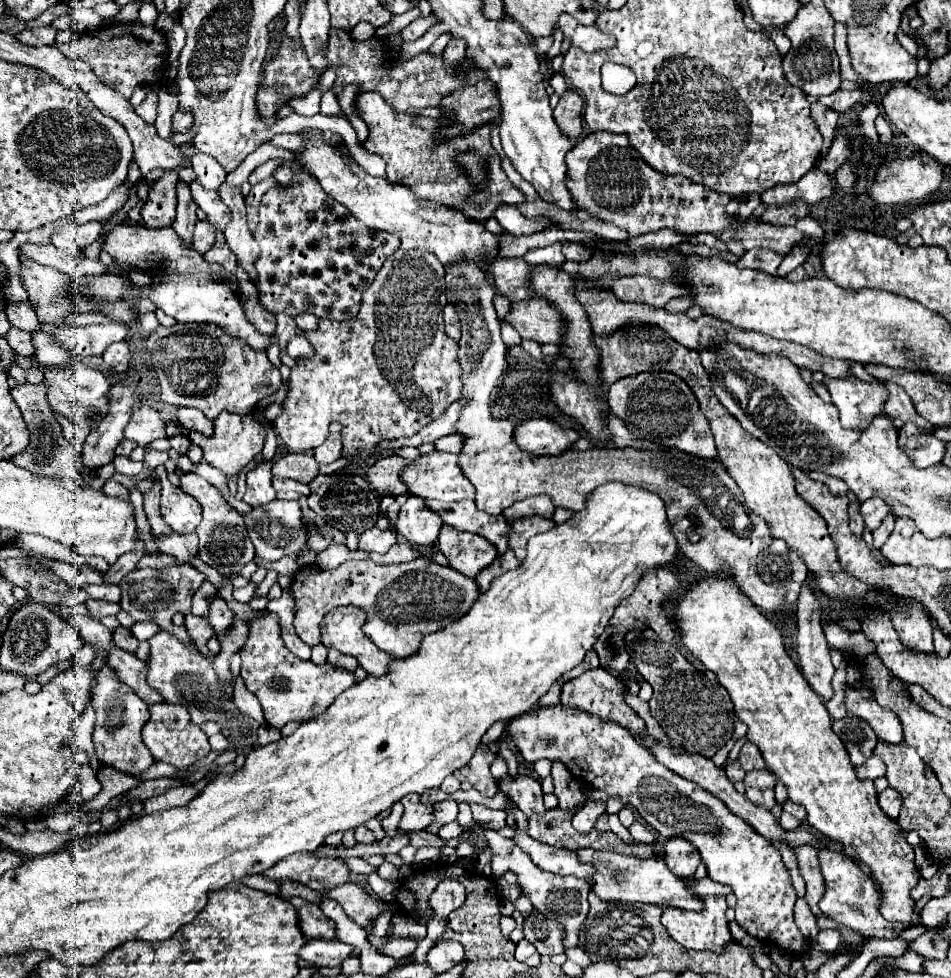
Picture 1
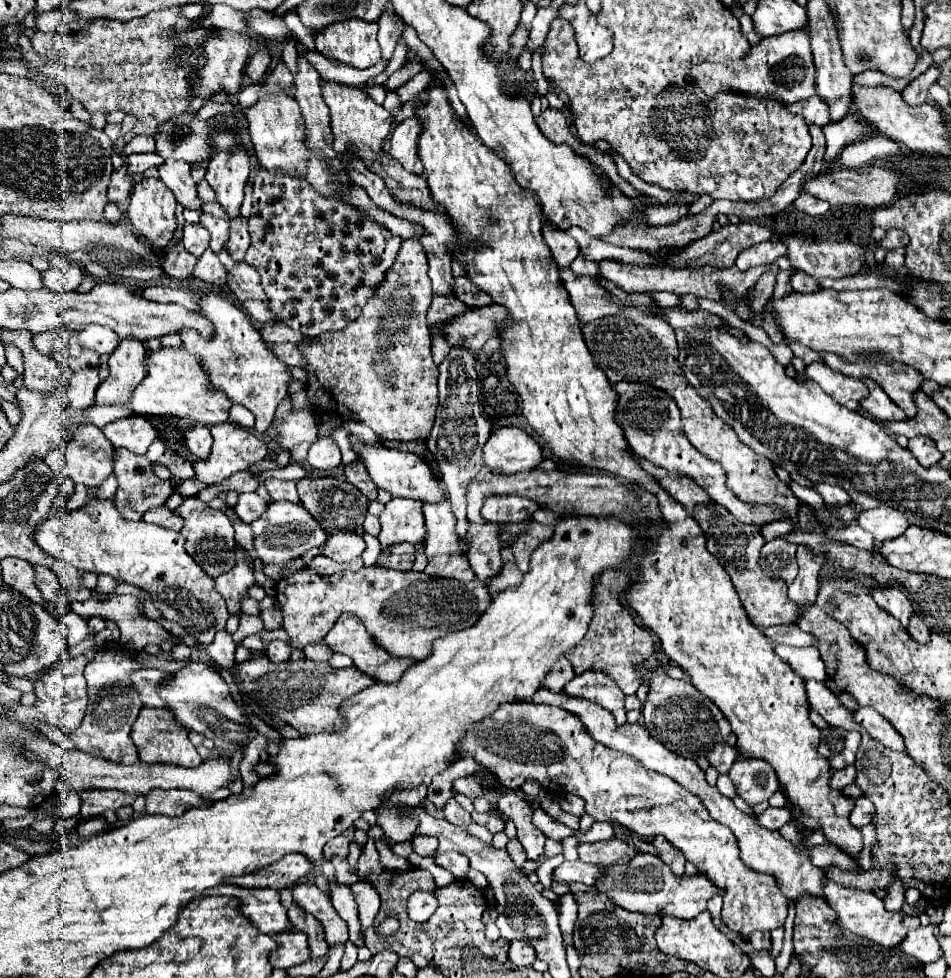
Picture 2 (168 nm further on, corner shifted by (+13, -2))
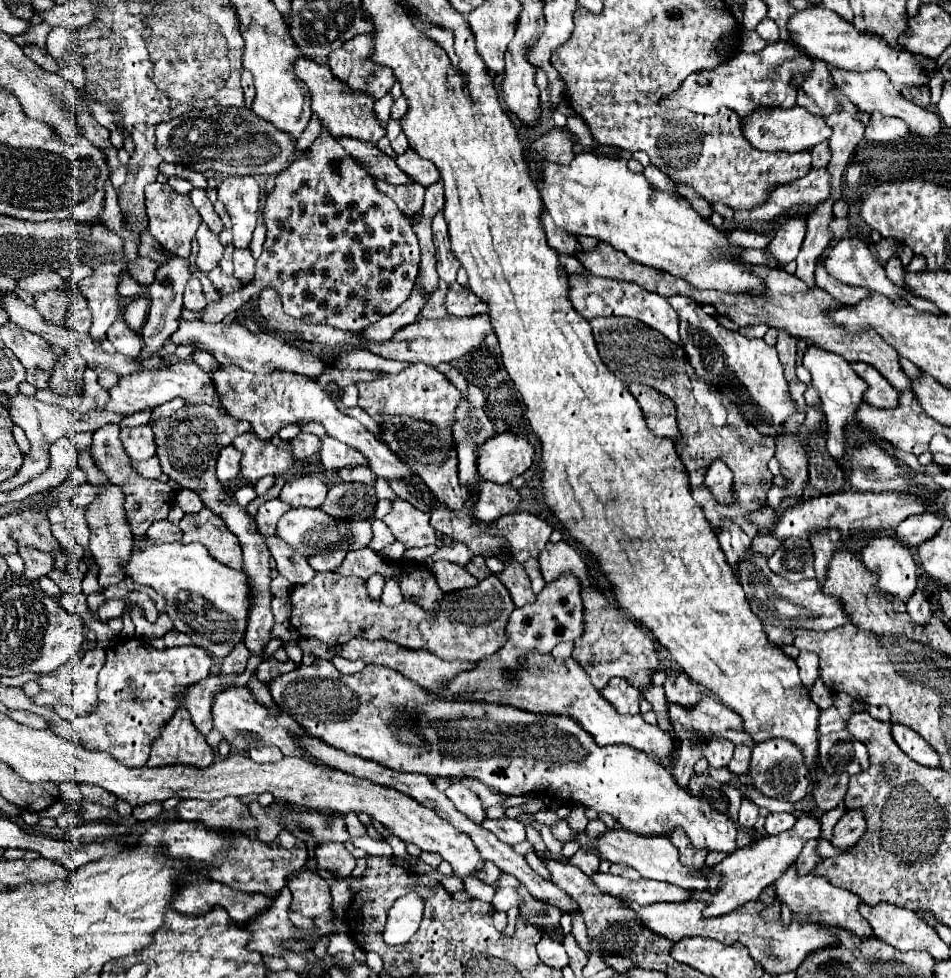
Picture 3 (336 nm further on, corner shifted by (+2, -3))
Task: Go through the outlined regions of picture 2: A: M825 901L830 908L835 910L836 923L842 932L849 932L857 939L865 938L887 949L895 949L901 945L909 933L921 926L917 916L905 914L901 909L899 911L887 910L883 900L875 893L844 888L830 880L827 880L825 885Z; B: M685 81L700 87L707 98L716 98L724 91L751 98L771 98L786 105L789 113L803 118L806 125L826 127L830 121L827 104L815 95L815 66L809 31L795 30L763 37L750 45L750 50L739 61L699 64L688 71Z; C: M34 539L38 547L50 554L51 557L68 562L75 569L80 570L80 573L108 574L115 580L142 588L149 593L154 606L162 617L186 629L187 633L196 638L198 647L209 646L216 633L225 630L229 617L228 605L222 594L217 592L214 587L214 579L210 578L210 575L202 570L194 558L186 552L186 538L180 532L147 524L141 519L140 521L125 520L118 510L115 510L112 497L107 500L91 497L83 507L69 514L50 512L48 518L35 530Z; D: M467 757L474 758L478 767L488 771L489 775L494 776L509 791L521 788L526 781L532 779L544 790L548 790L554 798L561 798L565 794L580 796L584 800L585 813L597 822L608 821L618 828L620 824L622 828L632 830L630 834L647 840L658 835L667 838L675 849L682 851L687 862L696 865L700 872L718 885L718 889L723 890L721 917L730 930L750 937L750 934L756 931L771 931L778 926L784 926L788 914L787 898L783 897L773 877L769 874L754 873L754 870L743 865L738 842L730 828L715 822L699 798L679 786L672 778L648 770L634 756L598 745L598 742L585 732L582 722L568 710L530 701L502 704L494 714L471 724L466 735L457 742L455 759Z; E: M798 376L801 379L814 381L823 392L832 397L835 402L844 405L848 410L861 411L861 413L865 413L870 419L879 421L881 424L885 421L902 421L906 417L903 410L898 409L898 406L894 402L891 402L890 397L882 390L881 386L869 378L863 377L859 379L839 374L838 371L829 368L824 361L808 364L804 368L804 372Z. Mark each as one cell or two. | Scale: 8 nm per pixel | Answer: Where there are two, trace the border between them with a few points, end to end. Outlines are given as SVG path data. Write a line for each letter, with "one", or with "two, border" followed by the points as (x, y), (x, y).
A: one
B: two, border (814, 95), (811, 94), (787, 106)
C: one
D: one
E: two, border (861, 378), (868, 392), (859, 402), (859, 410)

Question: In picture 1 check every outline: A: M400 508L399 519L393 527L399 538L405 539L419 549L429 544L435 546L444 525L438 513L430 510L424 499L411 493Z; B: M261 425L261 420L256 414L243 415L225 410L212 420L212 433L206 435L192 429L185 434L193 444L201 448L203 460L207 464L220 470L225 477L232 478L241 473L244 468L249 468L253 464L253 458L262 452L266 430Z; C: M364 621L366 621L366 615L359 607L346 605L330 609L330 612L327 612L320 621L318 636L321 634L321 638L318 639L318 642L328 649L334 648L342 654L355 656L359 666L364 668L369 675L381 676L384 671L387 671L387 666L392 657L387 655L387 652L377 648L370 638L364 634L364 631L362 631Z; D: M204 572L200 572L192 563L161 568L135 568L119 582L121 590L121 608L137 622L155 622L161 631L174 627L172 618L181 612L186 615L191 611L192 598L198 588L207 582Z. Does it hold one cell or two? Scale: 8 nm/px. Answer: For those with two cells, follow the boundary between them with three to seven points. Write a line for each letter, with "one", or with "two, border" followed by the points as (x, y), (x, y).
A: one
B: one
C: one
D: one

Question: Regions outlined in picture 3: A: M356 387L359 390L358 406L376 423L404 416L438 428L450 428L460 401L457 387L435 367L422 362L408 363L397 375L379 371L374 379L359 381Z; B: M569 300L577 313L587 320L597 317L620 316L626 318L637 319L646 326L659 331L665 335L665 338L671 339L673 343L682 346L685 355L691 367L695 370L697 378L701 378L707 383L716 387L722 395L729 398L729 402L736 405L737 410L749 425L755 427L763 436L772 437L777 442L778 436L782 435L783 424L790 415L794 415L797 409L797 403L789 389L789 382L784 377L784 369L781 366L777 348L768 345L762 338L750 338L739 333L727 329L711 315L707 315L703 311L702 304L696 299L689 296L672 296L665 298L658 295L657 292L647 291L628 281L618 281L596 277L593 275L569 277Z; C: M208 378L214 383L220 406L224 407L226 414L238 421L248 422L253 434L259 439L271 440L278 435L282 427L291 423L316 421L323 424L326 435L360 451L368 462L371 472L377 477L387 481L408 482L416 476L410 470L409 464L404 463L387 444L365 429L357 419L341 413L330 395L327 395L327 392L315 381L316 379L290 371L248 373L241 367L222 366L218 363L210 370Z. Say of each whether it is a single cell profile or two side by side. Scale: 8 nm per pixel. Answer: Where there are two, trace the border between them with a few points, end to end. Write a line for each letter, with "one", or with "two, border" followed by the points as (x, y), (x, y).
A: one
B: two, border (668, 298), (668, 303), (678, 317), (678, 334), (682, 345)
C: one

